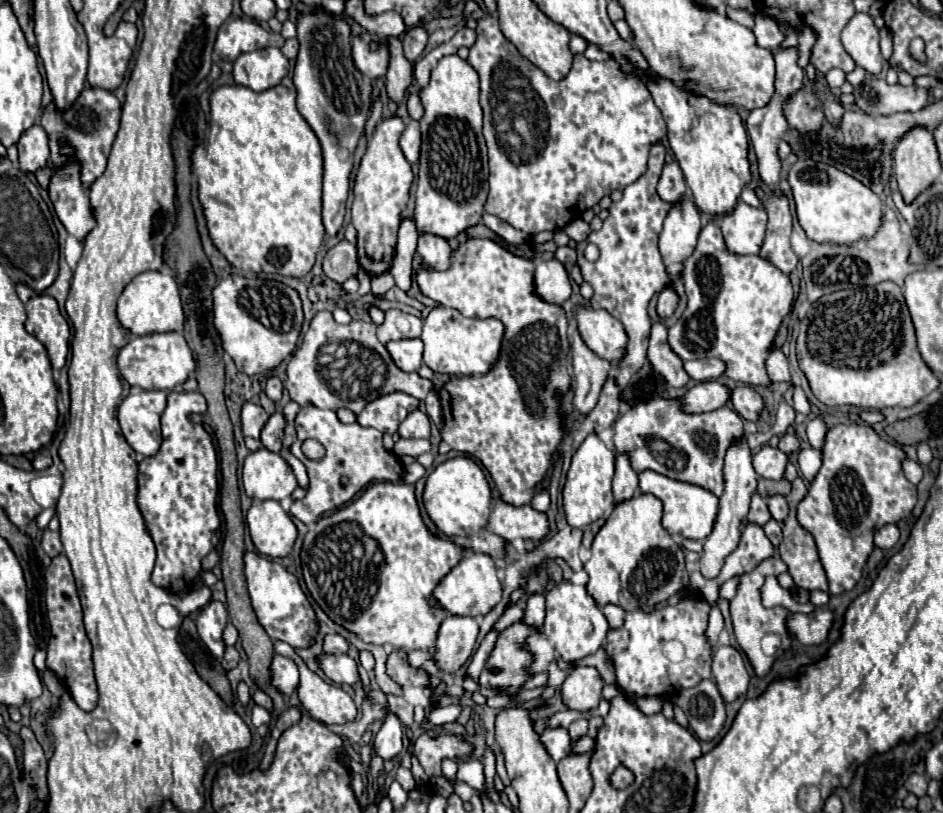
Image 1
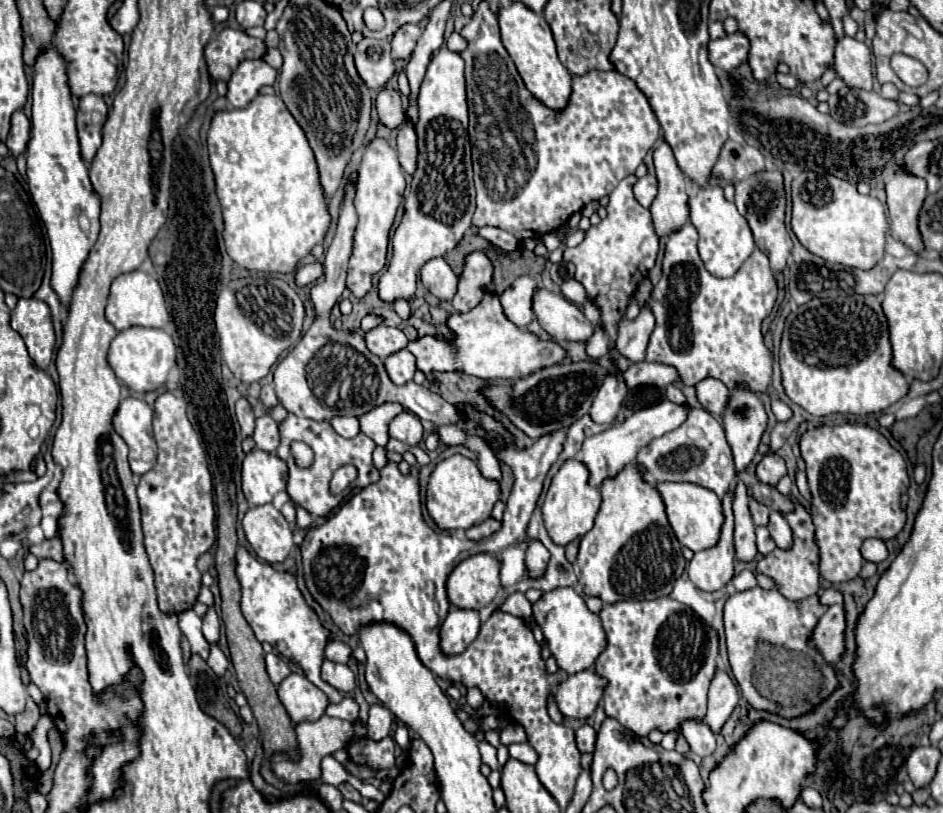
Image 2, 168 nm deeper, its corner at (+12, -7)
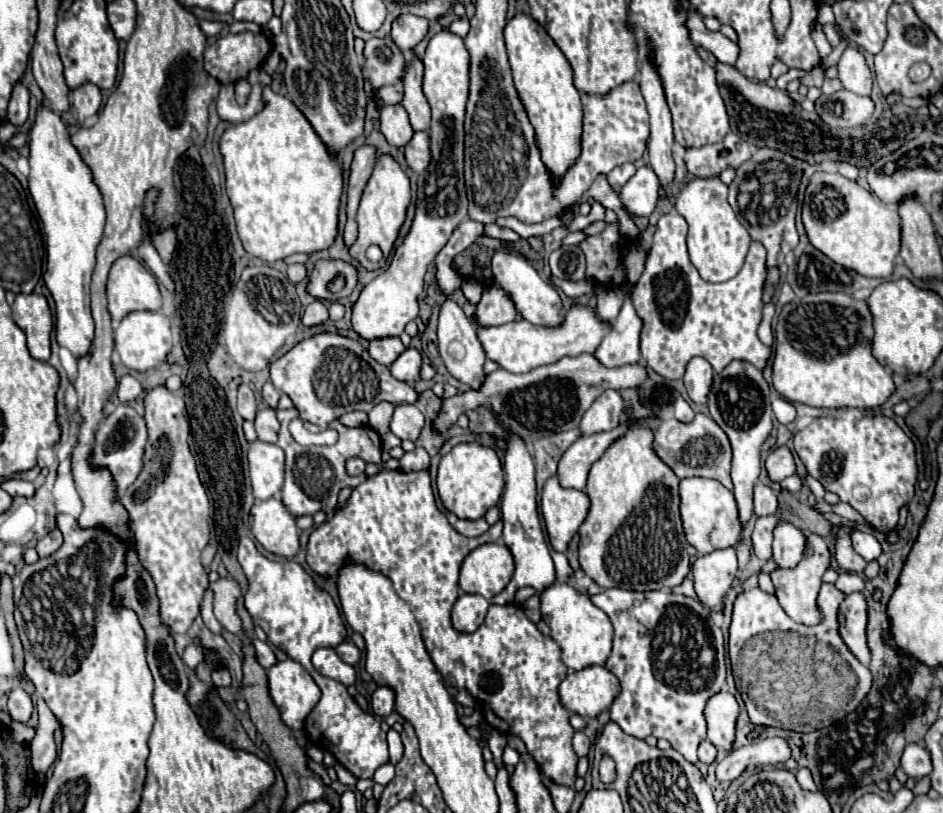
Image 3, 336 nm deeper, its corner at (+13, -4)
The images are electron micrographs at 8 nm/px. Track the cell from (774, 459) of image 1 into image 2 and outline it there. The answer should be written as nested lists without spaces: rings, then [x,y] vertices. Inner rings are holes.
[[[770,453],[770,455],[764,455],[762,461],[756,465],[756,477],[762,481],[762,483],[768,483],[768,485],[776,485],[780,481],[780,477],[786,475],[786,465],[784,465],[784,459]]]

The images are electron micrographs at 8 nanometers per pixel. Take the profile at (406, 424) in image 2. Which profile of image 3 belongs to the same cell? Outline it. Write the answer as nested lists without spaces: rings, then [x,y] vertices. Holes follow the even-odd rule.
[[[399,404],[395,406],[391,432],[401,440],[417,440],[423,430],[423,414],[417,410],[415,404]]]

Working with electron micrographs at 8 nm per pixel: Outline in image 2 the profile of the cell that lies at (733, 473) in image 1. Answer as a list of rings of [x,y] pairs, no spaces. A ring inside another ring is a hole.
[[[732,483],[728,493],[722,497],[724,525],[720,529],[718,543],[714,547],[708,547],[704,551],[694,553],[692,561],[686,567],[690,581],[702,591],[722,589],[734,575],[734,543],[732,543],[734,489],[736,489],[736,483]]]

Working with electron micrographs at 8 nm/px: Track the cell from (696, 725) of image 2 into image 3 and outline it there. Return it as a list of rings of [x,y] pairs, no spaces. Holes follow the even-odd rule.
[[[705,740],[705,742],[699,746],[699,760],[701,760],[703,764],[711,764],[711,762],[715,760],[715,756],[717,756],[717,748],[715,748],[709,740]]]

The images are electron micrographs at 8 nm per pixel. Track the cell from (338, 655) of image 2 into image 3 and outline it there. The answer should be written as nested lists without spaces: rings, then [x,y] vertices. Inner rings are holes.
[[[343,640],[343,642],[335,648],[335,652],[343,658],[343,662],[347,662],[347,664],[351,664],[351,666],[355,666],[355,664],[359,662],[359,658],[361,658],[359,648],[357,648],[351,640]]]

